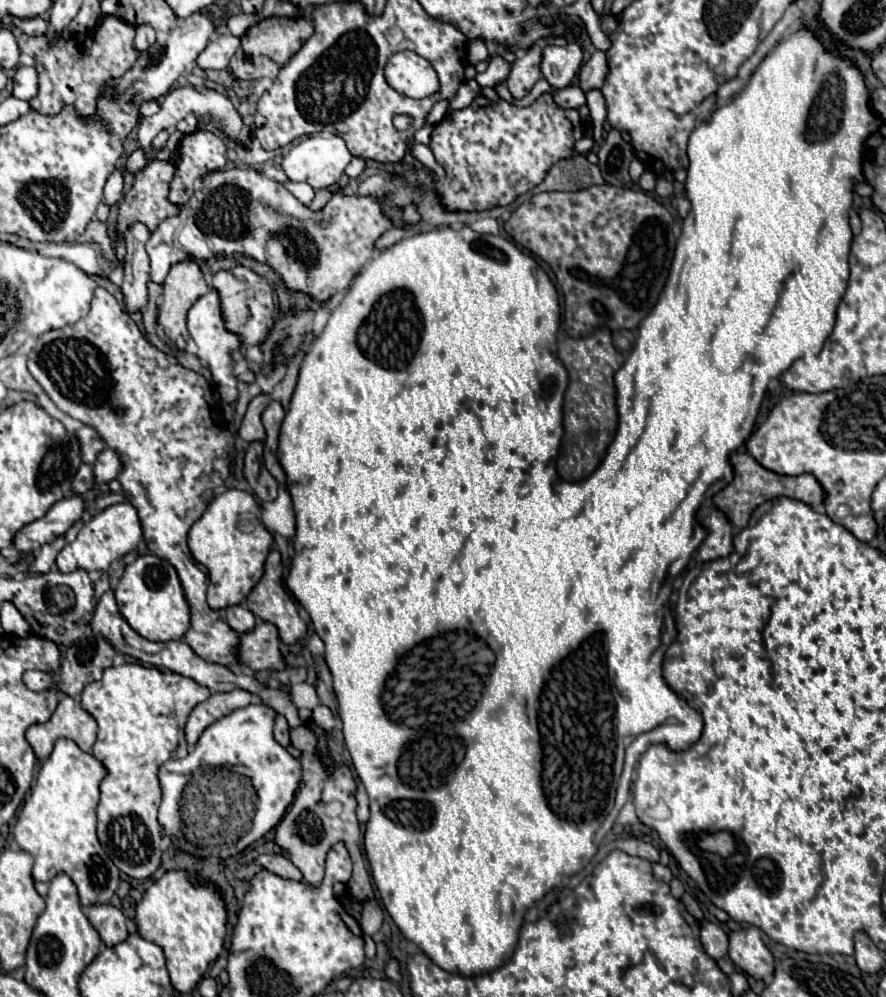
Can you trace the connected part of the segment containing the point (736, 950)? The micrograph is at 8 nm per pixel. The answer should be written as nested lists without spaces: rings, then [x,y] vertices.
[[[757,927],[735,933],[729,931],[729,957],[743,973],[757,981],[765,981],[775,971],[773,955],[765,947]]]

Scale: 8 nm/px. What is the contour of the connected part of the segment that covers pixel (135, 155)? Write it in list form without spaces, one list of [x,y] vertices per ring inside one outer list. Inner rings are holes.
[[[135,149],[133,153],[131,153],[131,157],[129,157],[129,161],[127,161],[127,169],[131,171],[131,173],[135,173],[135,171],[139,171],[139,169],[143,169],[147,165],[147,161],[145,161],[145,157],[143,157],[143,153],[141,153],[141,149]]]

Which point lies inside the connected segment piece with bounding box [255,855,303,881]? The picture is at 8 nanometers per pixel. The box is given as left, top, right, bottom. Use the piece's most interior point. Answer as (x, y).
(275, 864)

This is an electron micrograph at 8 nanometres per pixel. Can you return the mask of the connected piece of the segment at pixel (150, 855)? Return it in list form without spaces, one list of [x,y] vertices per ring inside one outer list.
[[[137,663],[107,667],[99,681],[89,683],[81,693],[81,707],[91,713],[99,725],[97,741],[93,745],[93,757],[105,767],[107,775],[101,781],[101,797],[97,803],[97,837],[109,855],[109,859],[129,877],[147,879],[161,863],[161,827],[157,823],[157,807],[161,801],[161,787],[157,769],[175,757],[187,755],[187,743],[183,737],[185,721],[191,709],[209,697],[209,689],[195,683],[189,677],[177,673],[161,673]]]

